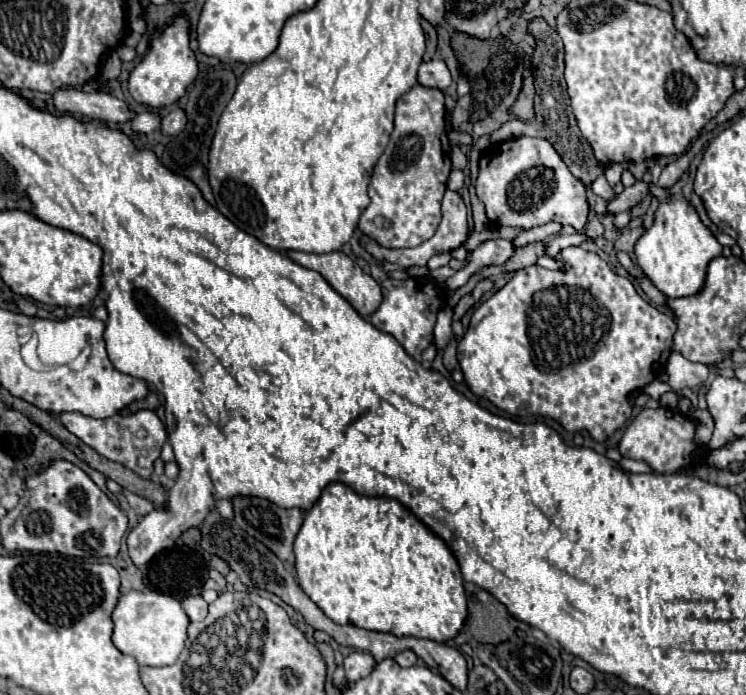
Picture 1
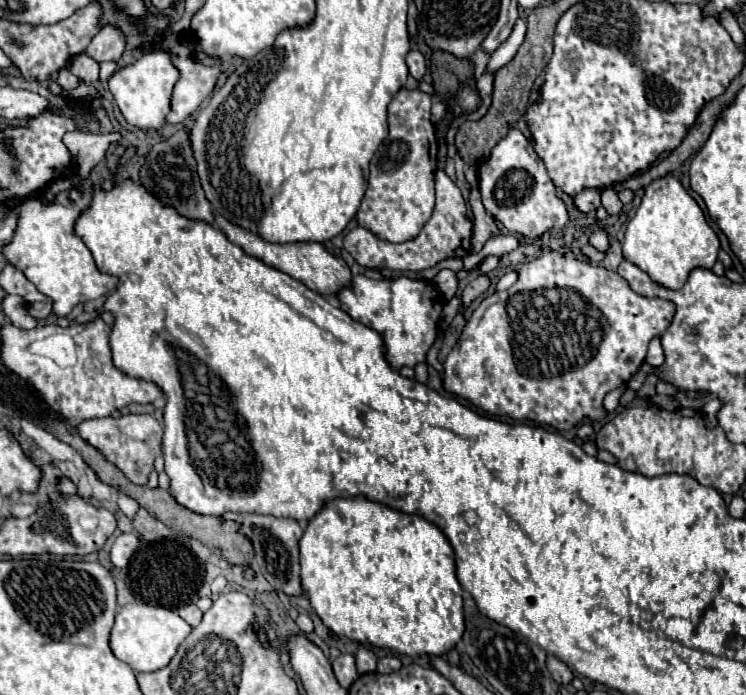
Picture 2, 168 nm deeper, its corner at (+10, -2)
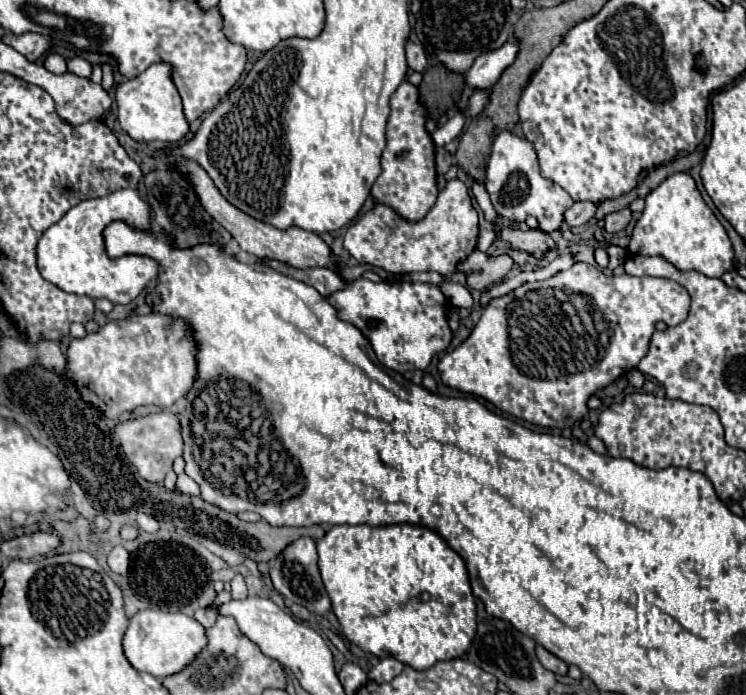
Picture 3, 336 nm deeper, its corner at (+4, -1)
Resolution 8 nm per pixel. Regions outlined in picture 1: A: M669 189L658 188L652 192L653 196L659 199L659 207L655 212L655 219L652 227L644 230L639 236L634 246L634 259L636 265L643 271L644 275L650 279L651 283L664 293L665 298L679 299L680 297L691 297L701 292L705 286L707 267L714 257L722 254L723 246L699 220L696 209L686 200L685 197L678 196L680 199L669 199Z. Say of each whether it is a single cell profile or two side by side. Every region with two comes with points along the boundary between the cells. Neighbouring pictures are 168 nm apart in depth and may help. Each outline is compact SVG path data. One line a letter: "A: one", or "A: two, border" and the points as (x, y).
A: one

